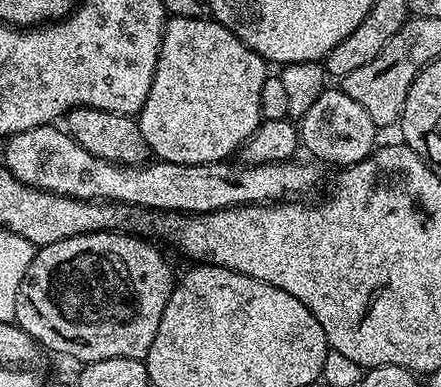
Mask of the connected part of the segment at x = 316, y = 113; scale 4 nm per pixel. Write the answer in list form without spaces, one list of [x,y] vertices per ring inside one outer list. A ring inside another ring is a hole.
[[[341,88],[326,89],[320,100],[316,100],[316,104],[312,104],[312,108],[308,108],[308,112],[300,120],[300,142],[304,150],[315,154],[310,156],[319,163],[331,162],[337,168],[355,166],[374,153],[374,133],[376,127],[372,116],[368,116],[368,112],[364,112],[364,108],[356,104],[356,100],[352,100],[352,96],[345,94]]]

